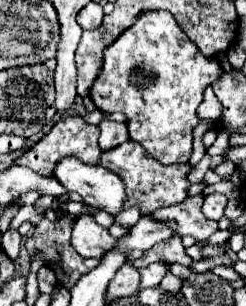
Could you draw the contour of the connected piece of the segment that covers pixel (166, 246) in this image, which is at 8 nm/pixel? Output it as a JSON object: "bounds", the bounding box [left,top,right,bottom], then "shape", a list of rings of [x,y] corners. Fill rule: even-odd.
{"bounds":[132,236,192,268],"shape":[[[172,236],[170,240],[162,240],[154,248],[146,250],[138,260],[132,262],[132,266],[134,268],[144,268],[144,266],[148,266],[152,262],[158,262],[158,260],[164,260],[166,264],[182,264],[182,266],[192,264],[192,260],[184,252],[184,246],[182,246],[180,238]]]}

